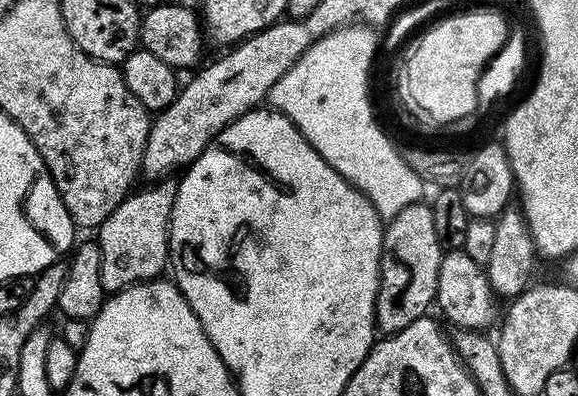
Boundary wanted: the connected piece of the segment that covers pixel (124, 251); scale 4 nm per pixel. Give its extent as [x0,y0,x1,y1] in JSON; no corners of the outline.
[96,177,178,293]

